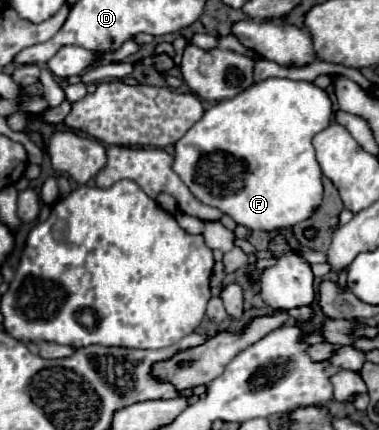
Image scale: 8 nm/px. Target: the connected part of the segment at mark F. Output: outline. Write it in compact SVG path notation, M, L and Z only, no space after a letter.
M260 81L232 99L212 105L204 117L190 127L190 131L176 143L174 171L196 195L196 199L218 207L238 225L270 233L292 227L312 217L322 201L322 171L316 161L312 137L330 125L332 113L328 93L316 87L312 81Z

